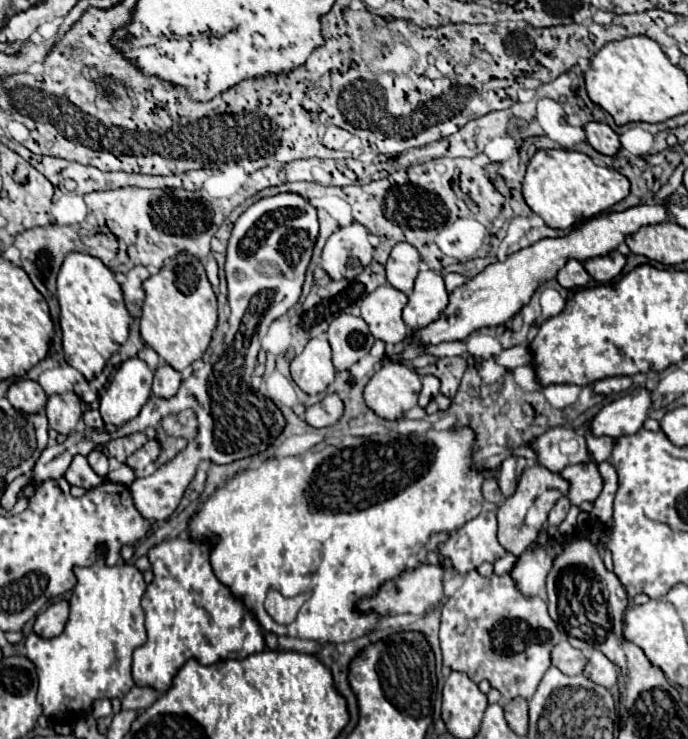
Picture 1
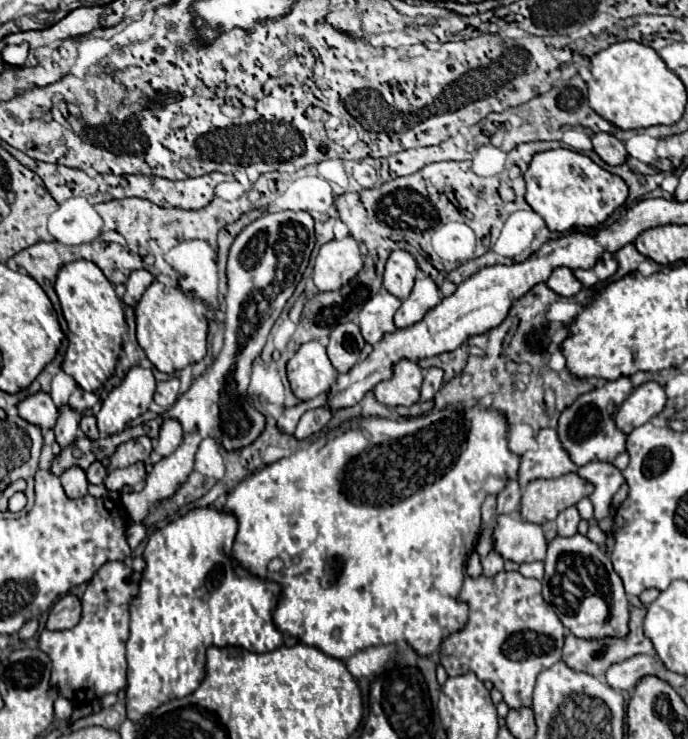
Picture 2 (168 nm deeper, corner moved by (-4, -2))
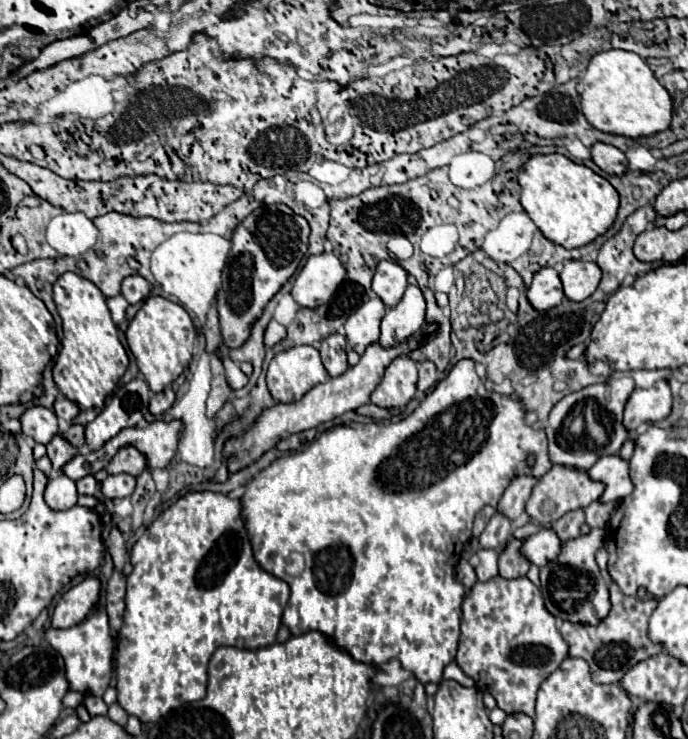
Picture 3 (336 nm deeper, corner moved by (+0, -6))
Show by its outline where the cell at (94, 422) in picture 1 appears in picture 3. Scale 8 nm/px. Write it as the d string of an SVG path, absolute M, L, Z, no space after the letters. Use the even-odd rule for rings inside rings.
M75 424L75 426L71 426L67 432L63 432L61 436L63 436L69 444L73 444L75 448L81 448L81 446L85 444L85 440L83 440L83 432L85 432L85 428L79 426L79 424Z

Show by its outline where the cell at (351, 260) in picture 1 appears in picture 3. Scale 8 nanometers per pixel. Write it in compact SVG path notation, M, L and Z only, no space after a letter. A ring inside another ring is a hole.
M333 252L309 256L293 282L291 296L299 308L317 308L335 294L345 274L345 266Z

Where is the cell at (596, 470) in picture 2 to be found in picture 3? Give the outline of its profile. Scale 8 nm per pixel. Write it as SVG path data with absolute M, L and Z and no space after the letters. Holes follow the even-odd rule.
M619 454L601 456L597 464L587 472L593 480L605 484L605 492L599 498L601 502L611 502L617 498L625 498L633 492L633 482L629 476L629 462Z

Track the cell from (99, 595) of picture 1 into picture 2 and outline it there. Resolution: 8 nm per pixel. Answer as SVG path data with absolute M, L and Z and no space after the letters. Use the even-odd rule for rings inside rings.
M107 562L103 564L95 576L89 580L87 590L81 598L83 614L75 628L63 630L63 632L51 632L43 630L39 634L39 648L51 658L51 688L59 692L59 696L67 696L71 702L79 704L83 700L101 698L103 694L117 694L119 690L127 688L127 660L125 660L125 642L129 638L129 604L139 594L139 582L131 578L133 568L125 566L123 562Z

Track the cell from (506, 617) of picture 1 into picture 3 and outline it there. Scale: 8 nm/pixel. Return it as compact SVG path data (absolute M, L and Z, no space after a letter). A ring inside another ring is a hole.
M495 576L487 582L477 582L463 600L463 618L461 618L461 636L457 650L457 666L475 680L477 688L489 692L501 710L507 714L523 712L535 716L535 696L541 682L555 672L561 662L567 658L569 646L557 630L557 618L545 608L539 588L529 578L505 580Z

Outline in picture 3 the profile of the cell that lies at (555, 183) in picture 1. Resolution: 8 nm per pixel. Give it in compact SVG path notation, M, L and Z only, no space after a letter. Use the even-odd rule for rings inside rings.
M561 154L531 156L517 178L523 188L521 206L541 234L563 248L581 248L593 242L597 236L605 234L617 218L617 190L603 176Z

